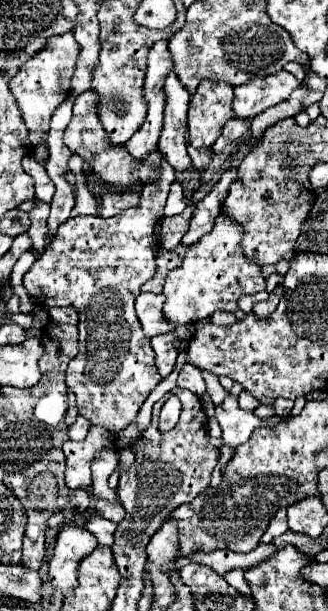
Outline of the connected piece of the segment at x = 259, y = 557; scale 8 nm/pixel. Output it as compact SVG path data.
M259 543L259 547L255 547L251 553L233 553L227 549L219 549L219 551L211 551L211 553L197 553L197 555L189 555L189 557L179 557L179 561L175 563L175 569L181 569L183 565L195 561L195 563L209 565L219 575L225 575L231 569L255 567L255 565L263 563L267 557L271 559L271 555L275 555L275 551L277 551L277 547L273 543L269 543L269 545Z

